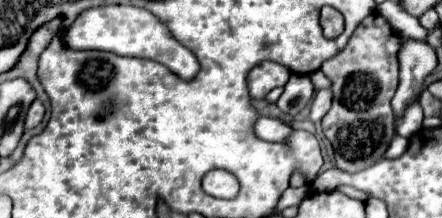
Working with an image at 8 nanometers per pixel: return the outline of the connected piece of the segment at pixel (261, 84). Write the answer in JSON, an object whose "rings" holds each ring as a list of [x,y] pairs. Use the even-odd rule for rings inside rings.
{"rings":[[[264,62],[252,68],[248,74],[248,88],[252,98],[264,98],[272,88],[284,86],[292,72],[286,66],[280,66],[276,62]]]}

